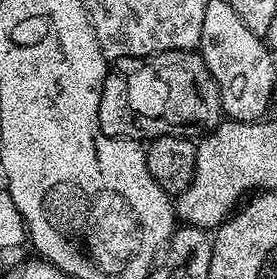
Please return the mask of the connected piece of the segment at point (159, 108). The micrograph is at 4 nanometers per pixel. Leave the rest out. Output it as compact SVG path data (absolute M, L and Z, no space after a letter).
M171 50L156 52L154 56L125 56L112 61L105 75L105 85L101 95L101 127L109 136L132 138L138 142L148 141L155 136L188 136L200 138L206 132L221 125L221 95L207 62L203 62L200 51Z

